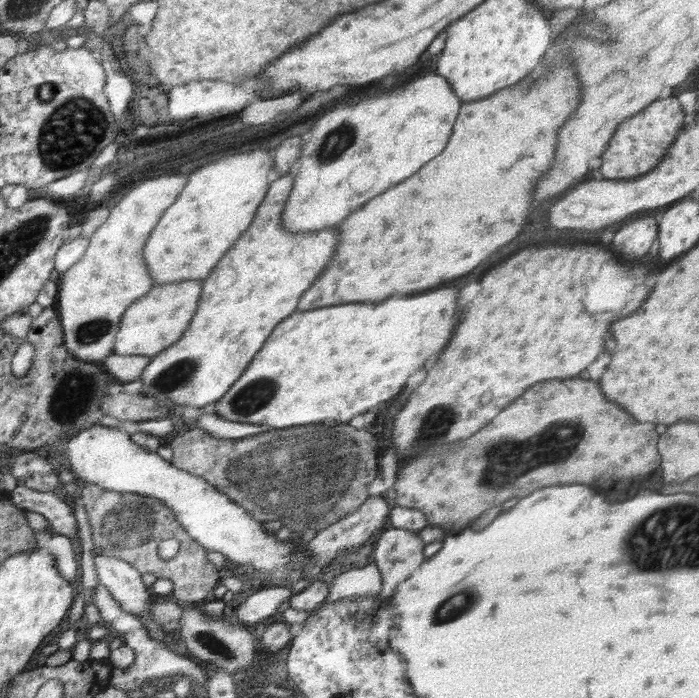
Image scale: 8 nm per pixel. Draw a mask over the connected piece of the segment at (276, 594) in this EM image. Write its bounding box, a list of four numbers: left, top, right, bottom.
[236,586,292,625]

